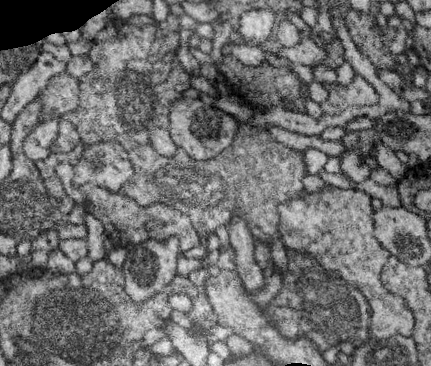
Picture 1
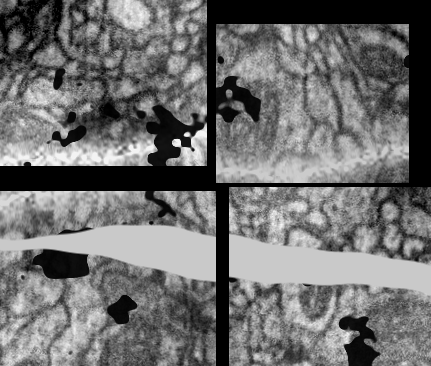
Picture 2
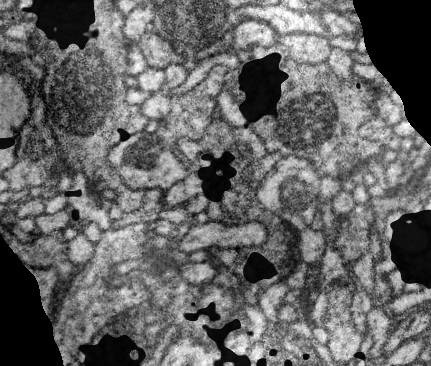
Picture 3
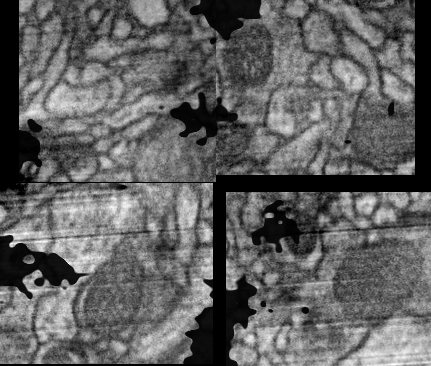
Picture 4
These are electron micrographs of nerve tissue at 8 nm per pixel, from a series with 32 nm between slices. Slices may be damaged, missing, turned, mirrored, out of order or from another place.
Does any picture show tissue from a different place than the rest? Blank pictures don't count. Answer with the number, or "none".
none

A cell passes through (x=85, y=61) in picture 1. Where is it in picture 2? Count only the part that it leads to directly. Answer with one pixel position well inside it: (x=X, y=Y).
(x=291, y=58)

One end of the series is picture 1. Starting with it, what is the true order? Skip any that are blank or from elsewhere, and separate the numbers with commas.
1, 4, 3, 2

